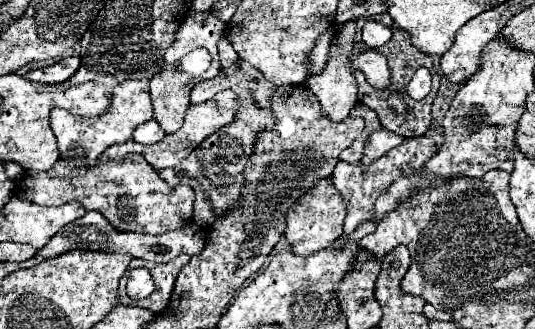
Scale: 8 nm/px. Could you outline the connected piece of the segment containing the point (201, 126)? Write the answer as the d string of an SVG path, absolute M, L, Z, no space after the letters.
M219 91L213 99L201 103L201 105L191 105L187 109L187 115L185 115L185 123L183 127L173 133L173 135L167 135L161 143L155 143L155 145L139 145L135 141L127 141L127 143L117 143L113 147L107 147L103 153L101 153L101 161L105 159L125 159L125 155L129 153L137 153L137 155L143 155L151 167L155 169L165 169L165 167L175 167L179 161L183 161L207 135L211 135L213 131L221 129L223 125L229 125L237 113L237 99L233 95L233 91Z

